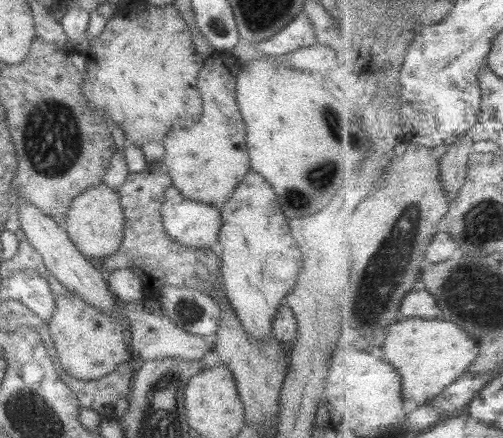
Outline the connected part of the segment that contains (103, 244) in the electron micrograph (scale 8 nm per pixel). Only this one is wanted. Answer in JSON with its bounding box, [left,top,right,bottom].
[64,183,124,259]

